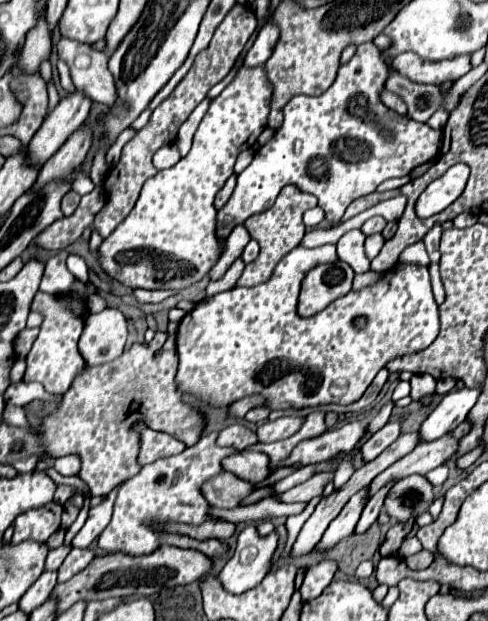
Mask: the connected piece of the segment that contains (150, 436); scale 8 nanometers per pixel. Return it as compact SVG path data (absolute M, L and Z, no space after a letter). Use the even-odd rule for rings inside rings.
M137 422L133 425L133 430L139 432L139 465L153 463L159 457L175 455L185 449L185 443L163 433L163 431L154 431L148 428L144 422Z

